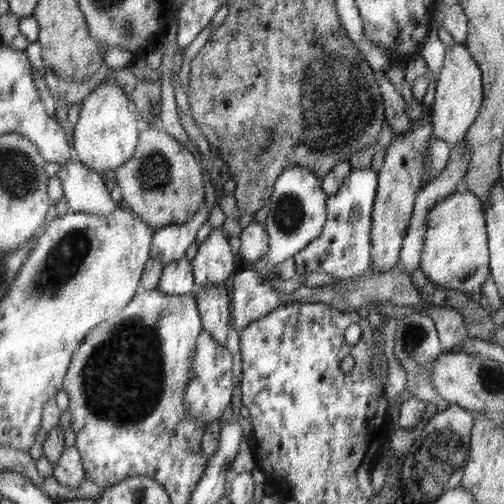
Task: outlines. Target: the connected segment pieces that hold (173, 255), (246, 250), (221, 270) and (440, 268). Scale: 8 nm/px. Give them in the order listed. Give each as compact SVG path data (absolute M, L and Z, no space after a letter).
M203 205L200 212L183 226L156 228L152 240L152 259L160 260L166 265L185 258L189 246L196 242L199 229L207 220L209 220L209 213L207 213L207 206Z
M254 221L240 232L239 254L254 266L263 260L270 251L270 236L266 224Z
M215 228L209 238L199 244L197 253L192 260L196 289L199 292L206 286L225 283L232 278L235 270L235 252L229 244L229 236Z
M459 192L442 198L426 214L427 230L420 258L420 269L442 288L480 293L491 272L488 225L482 200L472 192Z

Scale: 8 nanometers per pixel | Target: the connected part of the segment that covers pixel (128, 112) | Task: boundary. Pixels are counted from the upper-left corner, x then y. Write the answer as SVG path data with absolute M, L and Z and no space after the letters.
M115 79L105 80L84 97L73 132L73 148L82 164L101 174L105 170L117 171L136 155L140 142L139 113L133 110L133 100Z

